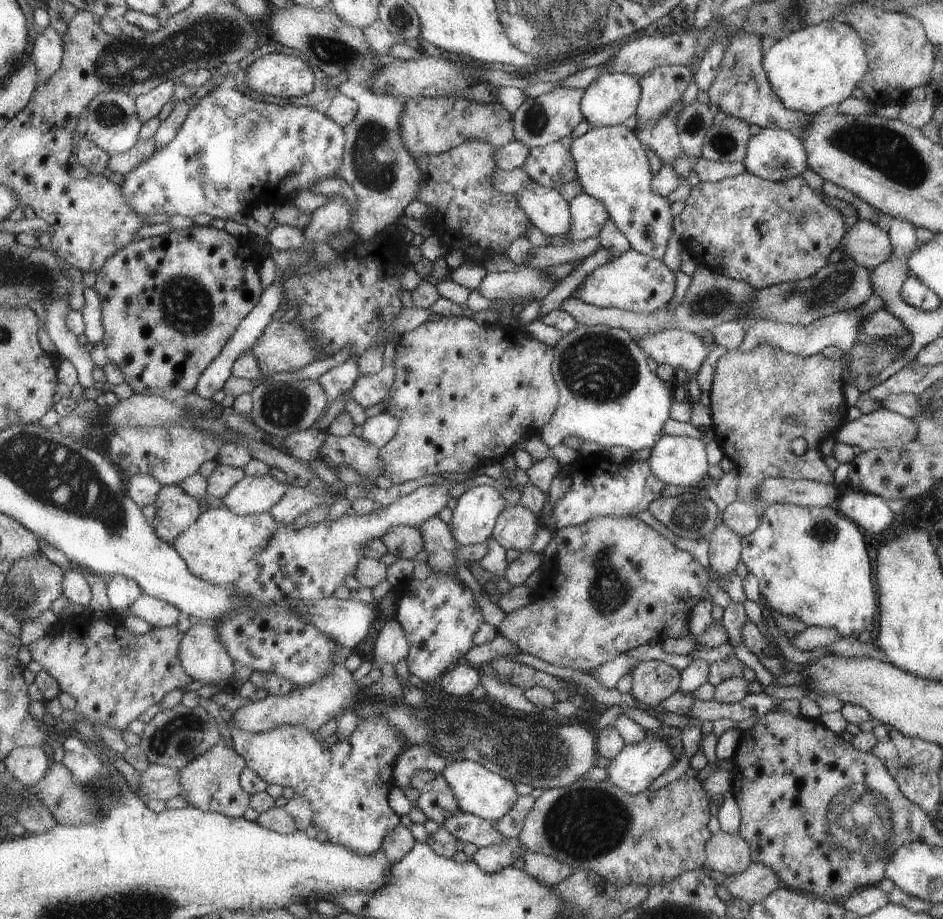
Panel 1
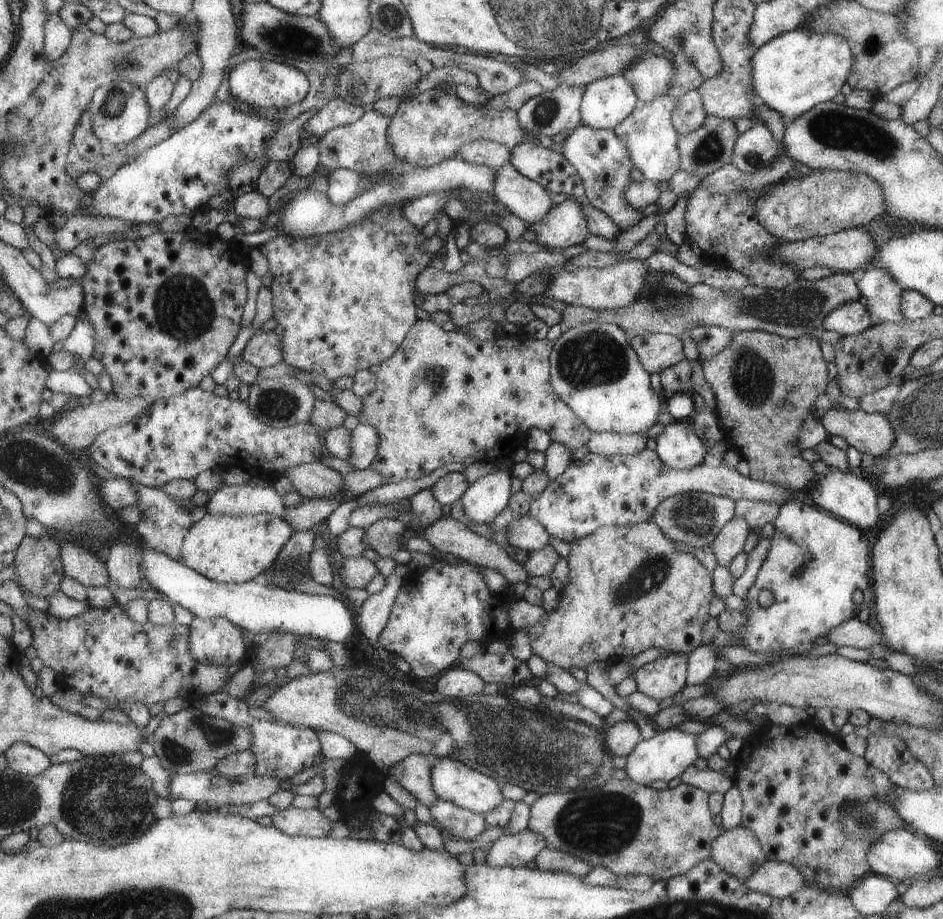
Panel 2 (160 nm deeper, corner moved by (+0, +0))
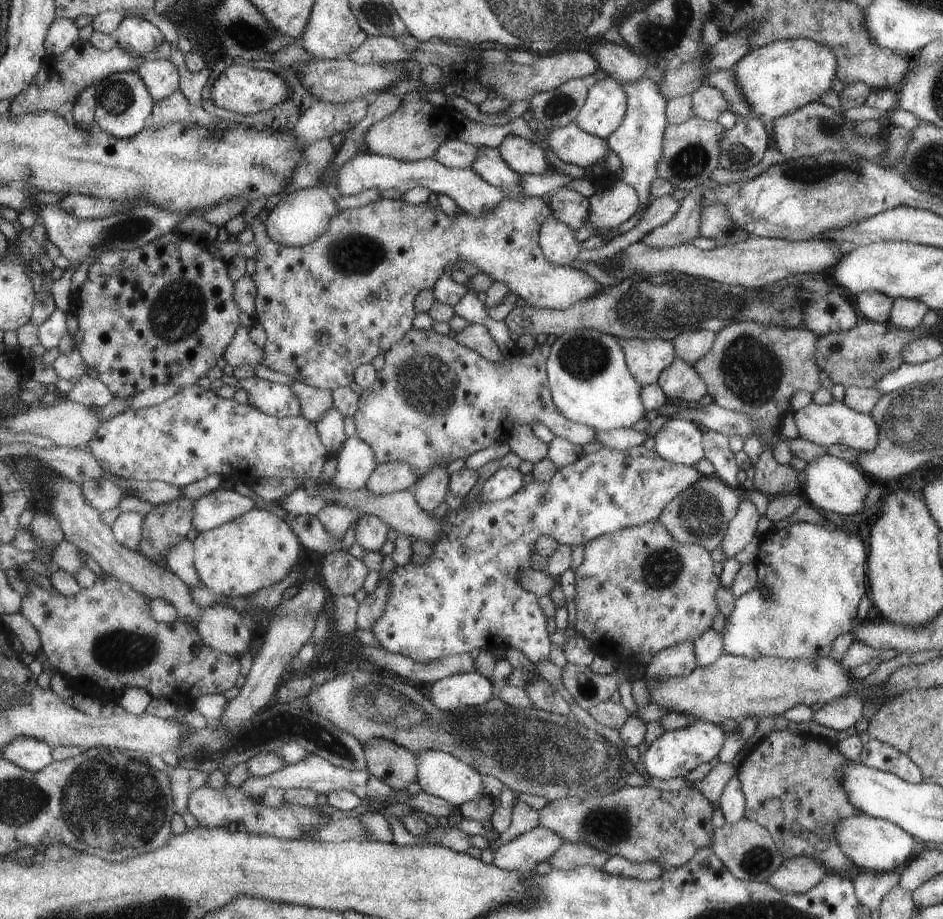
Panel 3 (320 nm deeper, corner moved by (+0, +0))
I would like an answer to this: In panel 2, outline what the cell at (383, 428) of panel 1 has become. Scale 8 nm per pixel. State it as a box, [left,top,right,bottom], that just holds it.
[347,423,380,471]

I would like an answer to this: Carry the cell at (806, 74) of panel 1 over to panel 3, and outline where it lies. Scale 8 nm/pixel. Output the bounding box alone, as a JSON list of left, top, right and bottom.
[731,39,837,122]

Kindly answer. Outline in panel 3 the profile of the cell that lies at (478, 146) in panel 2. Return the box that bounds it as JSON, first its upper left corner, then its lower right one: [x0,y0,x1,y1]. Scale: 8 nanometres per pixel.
[434,137,480,168]

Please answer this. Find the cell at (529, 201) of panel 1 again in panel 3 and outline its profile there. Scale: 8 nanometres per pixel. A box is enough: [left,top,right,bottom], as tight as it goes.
[472,147,523,198]

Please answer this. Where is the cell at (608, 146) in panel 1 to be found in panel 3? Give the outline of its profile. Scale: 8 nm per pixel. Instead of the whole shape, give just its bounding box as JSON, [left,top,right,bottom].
[539,120,608,167]

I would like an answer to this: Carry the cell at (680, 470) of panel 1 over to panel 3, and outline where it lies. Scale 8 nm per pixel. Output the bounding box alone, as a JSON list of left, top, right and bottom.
[653,417,703,467]

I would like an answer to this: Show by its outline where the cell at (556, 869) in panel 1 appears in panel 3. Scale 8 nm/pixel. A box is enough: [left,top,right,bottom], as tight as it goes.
[547,841,610,871]

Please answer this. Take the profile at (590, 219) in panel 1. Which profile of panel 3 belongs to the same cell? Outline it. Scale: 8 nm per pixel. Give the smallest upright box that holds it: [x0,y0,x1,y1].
[539,212,580,265]

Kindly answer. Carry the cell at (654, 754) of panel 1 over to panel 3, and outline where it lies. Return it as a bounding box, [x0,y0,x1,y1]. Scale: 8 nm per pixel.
[643,719,723,780]

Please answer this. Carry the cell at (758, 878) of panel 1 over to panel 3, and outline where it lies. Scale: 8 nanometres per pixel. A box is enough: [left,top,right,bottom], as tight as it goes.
[767,854,824,893]

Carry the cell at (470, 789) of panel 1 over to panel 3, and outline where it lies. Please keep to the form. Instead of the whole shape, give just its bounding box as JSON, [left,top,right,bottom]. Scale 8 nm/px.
[418,749,486,807]

